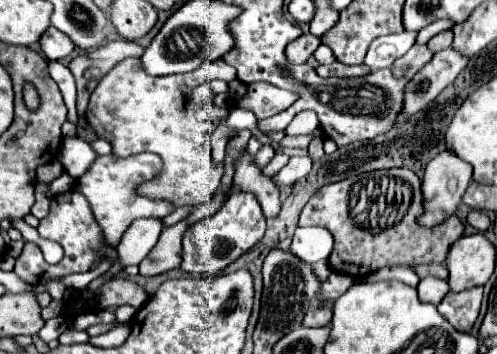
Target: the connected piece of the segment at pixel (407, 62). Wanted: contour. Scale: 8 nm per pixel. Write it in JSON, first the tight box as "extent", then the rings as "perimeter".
{"extent":[393,45,433,75],"perimeter":[[[413,45],[413,47],[409,49],[409,53],[405,53],[403,57],[399,57],[399,59],[395,61],[393,67],[407,67],[407,73],[411,75],[413,71],[421,69],[431,57],[433,57],[433,55],[431,55],[431,51],[429,51],[425,45]]]}

